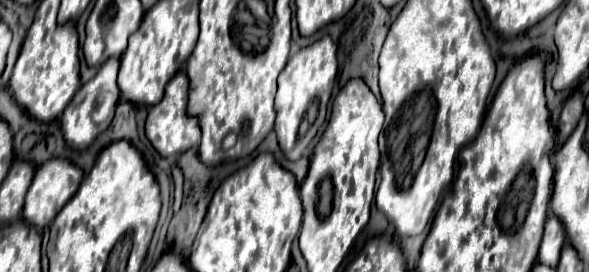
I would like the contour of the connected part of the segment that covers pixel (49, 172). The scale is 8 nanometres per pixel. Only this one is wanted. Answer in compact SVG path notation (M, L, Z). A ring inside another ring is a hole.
M51 158L47 162L43 162L35 176L33 176L33 182L27 190L27 196L25 196L25 206L23 206L23 218L37 226L39 230L45 228L55 216L57 216L57 210L61 210L61 206L65 206L65 202L77 192L77 186L81 184L81 178L83 178L83 170L79 166L75 166L73 162L69 162L67 158Z

